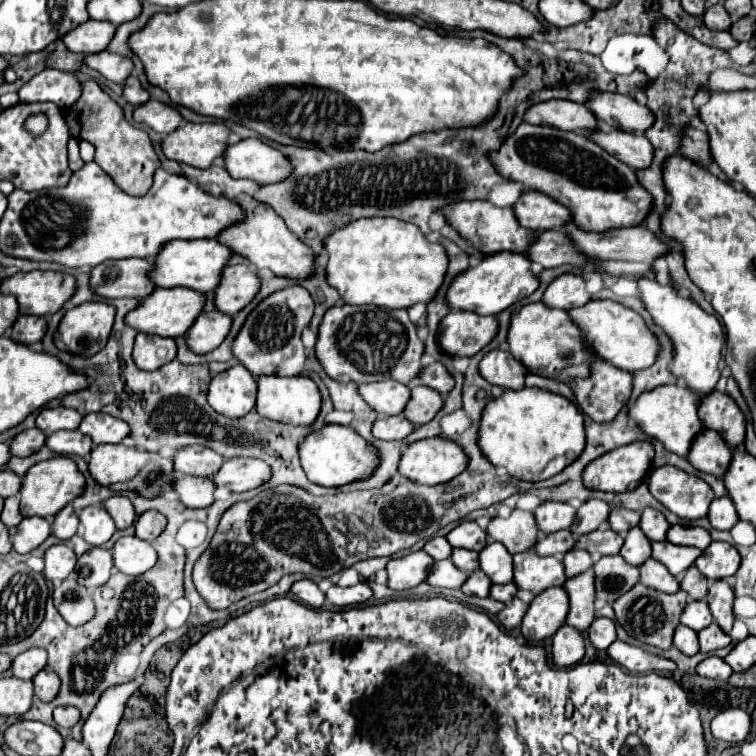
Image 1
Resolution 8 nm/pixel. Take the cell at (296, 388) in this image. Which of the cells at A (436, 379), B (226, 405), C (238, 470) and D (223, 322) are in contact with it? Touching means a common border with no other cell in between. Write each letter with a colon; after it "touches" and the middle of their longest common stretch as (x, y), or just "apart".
A: apart
B: touches (256, 392)
C: apart
D: apart

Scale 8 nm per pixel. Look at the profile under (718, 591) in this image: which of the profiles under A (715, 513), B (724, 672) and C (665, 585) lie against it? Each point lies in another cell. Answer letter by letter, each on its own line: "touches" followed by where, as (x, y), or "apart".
A: apart
B: apart
C: apart

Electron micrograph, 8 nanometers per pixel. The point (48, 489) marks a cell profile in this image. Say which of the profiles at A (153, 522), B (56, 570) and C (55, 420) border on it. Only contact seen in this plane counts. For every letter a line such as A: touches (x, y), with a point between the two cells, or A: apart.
A: apart
B: apart
C: apart

